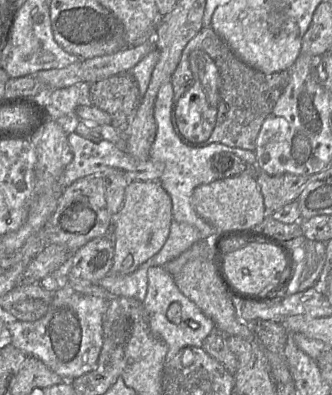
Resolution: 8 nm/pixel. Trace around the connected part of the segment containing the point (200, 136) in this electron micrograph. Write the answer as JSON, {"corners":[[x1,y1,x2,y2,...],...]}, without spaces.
{"corners":[[203,26,183,49,170,77,175,130,181,141,191,147,222,143,254,152,262,124,288,79,287,71,264,73,249,66,211,27]]}

